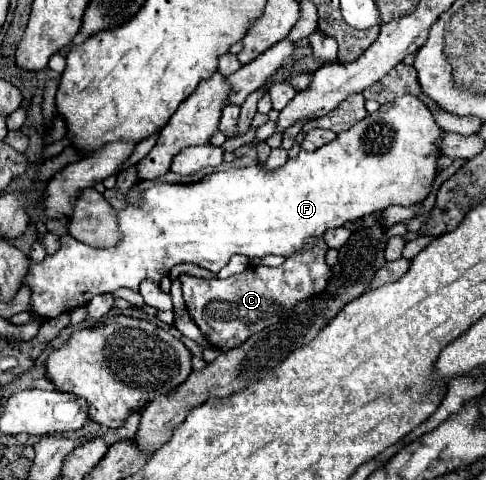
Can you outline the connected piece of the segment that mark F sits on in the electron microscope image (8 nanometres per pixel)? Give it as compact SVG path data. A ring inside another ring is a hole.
M401 96L383 104L375 114L367 114L349 130L337 134L333 142L315 152L301 150L297 158L287 160L281 170L267 172L263 164L249 168L225 170L209 174L197 184L157 184L145 192L141 206L127 206L117 212L123 240L113 250L87 246L73 236L61 238L61 248L53 256L45 256L41 264L31 264L25 282L31 288L31 312L41 318L55 318L61 312L71 312L87 306L93 296L113 292L117 288L139 290L141 280L161 282L163 274L179 262L191 262L211 272L219 272L233 254L263 258L279 254L283 258L309 248L315 238L323 238L329 228L339 228L345 222L367 214L383 212L391 204L413 206L423 202L437 176L437 160L441 150L437 142L443 130L437 126L431 110L415 96Z

